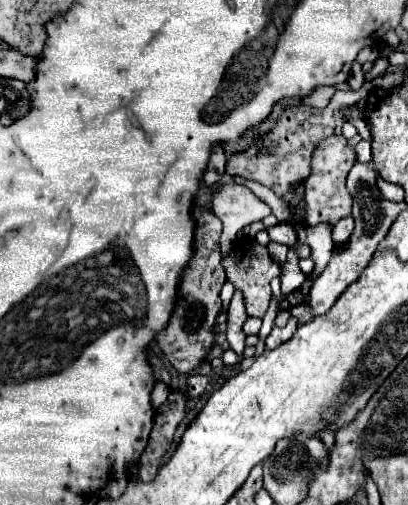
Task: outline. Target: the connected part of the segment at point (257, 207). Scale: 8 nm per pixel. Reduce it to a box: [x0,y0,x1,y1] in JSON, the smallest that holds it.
[213,182,271,254]

